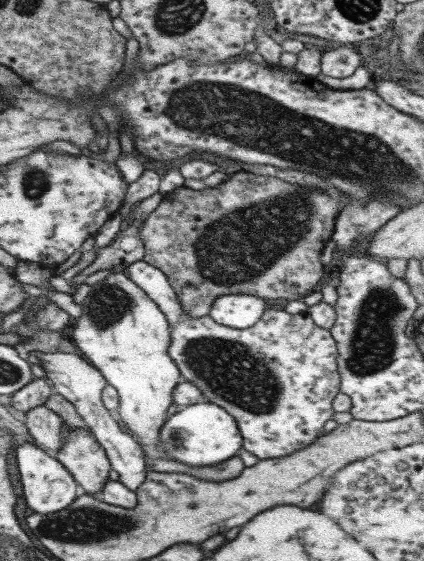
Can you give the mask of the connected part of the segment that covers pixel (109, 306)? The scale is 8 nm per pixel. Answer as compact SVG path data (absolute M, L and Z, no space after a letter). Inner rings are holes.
M124 267L110 272L104 280L92 286L92 291L81 304L82 315L72 330L72 340L80 349L81 356L99 370L107 384L118 394L117 414L124 421L140 446L158 446L158 434L168 421L168 409L172 406L173 391L182 380L180 369L169 356L171 346L171 329L160 307L126 275Z

